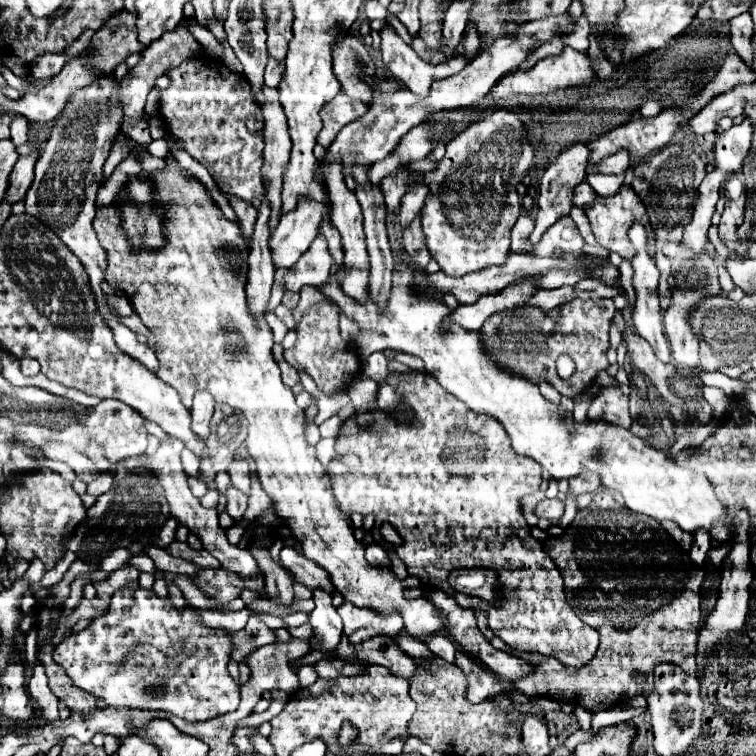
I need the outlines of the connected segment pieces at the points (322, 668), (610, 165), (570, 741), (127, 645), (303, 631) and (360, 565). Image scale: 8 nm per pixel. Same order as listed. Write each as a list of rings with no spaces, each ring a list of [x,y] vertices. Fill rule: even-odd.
[[[319,660],[317,664],[313,664],[315,672],[319,678],[339,678],[339,676],[353,676],[359,674],[363,670],[363,664],[349,664],[349,662],[341,662],[341,660]]]
[[[625,150],[607,156],[603,162],[599,164],[589,164],[587,166],[587,174],[623,174],[629,168],[629,154]]]
[[[591,728],[589,730],[587,730],[587,731],[583,731],[583,730],[580,729],[577,732],[573,733],[572,735],[570,735],[564,741],[564,745],[566,746],[566,748],[568,750],[570,750],[571,752],[573,752],[574,749],[575,749],[575,747],[578,744],[591,740],[594,735],[595,734],[591,730]]]
[[[123,588],[113,594],[107,614],[55,646],[53,660],[63,666],[77,688],[93,694],[105,706],[165,710],[199,722],[239,706],[239,686],[227,672],[231,652],[231,634],[205,626],[193,606],[177,610],[171,596],[161,598],[153,590]]]
[[[305,623],[302,626],[295,628],[288,628],[288,630],[292,637],[305,640],[305,642],[309,642],[309,640],[313,637],[313,628],[309,623]]]
[[[167,154],[165,168],[151,172],[149,182],[153,184],[151,198],[153,204],[149,206],[155,216],[161,218],[161,232],[163,232],[163,246],[161,248],[133,248],[129,244],[129,236],[123,228],[123,206],[111,206],[103,218],[95,218],[95,232],[101,242],[101,246],[107,250],[107,276],[105,280],[115,286],[117,290],[123,290],[123,294],[129,298],[131,306],[137,310],[143,324],[159,338],[159,372],[157,376],[173,386],[183,406],[189,408],[193,394],[197,390],[207,390],[215,398],[215,402],[229,404],[243,412],[243,416],[249,420],[249,436],[245,440],[249,454],[253,456],[257,464],[257,474],[263,490],[273,500],[275,512],[285,520],[291,534],[299,540],[301,550],[307,558],[315,560],[321,568],[325,568],[331,576],[331,582],[335,590],[353,606],[367,608],[377,612],[379,616],[389,616],[393,612],[401,614],[405,622],[405,634],[413,638],[425,638],[431,634],[439,634],[447,630],[447,616],[429,600],[423,596],[419,598],[407,598],[405,596],[405,582],[393,576],[393,572],[387,566],[375,566],[365,560],[365,548],[361,542],[353,536],[353,524],[347,514],[343,514],[333,498],[329,476],[323,468],[323,464],[317,460],[315,446],[305,440],[305,416],[303,410],[295,404],[295,396],[291,388],[287,388],[281,382],[279,366],[273,360],[271,348],[273,348],[273,334],[263,318],[257,320],[251,316],[247,308],[247,296],[243,292],[243,284],[247,284],[247,262],[245,254],[231,254],[227,256],[227,248],[237,248],[243,244],[243,238],[237,232],[235,222],[227,222],[221,208],[211,196],[211,190],[197,178],[183,176],[183,168],[177,164],[177,160]]]

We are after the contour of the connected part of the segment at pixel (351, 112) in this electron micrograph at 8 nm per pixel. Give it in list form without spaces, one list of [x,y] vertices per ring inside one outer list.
[[[343,90],[335,96],[335,100],[331,100],[329,104],[323,106],[321,110],[321,120],[323,120],[323,130],[317,138],[317,142],[327,148],[337,132],[341,130],[341,126],[345,126],[347,122],[355,120],[355,118],[361,118],[363,112],[367,112],[367,104],[359,102],[359,100],[351,100]]]

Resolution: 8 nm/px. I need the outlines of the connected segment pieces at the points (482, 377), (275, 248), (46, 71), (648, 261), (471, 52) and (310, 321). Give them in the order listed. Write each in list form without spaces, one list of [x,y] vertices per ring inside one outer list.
[[[403,260],[395,262],[395,274],[393,274],[393,290],[391,290],[391,298],[387,304],[385,312],[379,312],[379,308],[375,308],[375,304],[371,300],[367,300],[365,306],[355,304],[355,300],[351,300],[349,296],[343,296],[339,282],[335,280],[335,268],[331,272],[331,278],[327,280],[327,284],[321,288],[321,292],[325,296],[329,296],[333,302],[337,302],[337,306],[353,320],[357,320],[359,324],[359,338],[357,338],[357,350],[359,354],[365,358],[373,352],[385,352],[385,350],[395,350],[395,352],[407,352],[407,354],[415,354],[425,362],[425,370],[437,378],[437,382],[451,392],[455,398],[459,398],[461,402],[467,404],[467,408],[471,408],[473,412],[481,412],[487,414],[491,418],[495,418],[505,432],[511,438],[511,448],[523,456],[533,458],[535,462],[539,462],[547,474],[555,480],[559,478],[573,478],[583,474],[583,466],[597,474],[601,478],[601,484],[609,490],[619,490],[625,498],[625,506],[637,514],[647,514],[655,520],[673,520],[675,524],[681,526],[681,530],[685,532],[695,532],[699,528],[711,528],[711,522],[725,518],[727,516],[727,506],[717,498],[713,484],[709,482],[709,478],[681,468],[677,466],[665,452],[659,452],[655,448],[651,448],[645,440],[641,440],[639,436],[633,436],[629,430],[625,428],[611,428],[609,424],[581,424],[575,428],[573,434],[573,418],[571,414],[567,414],[567,420],[561,420],[563,410],[557,408],[557,404],[549,404],[545,402],[545,398],[539,394],[539,388],[535,384],[531,384],[529,380],[521,378],[521,376],[513,376],[505,370],[501,370],[485,352],[479,340],[479,330],[463,330],[459,326],[451,326],[449,330],[441,328],[441,320],[451,312],[443,302],[439,300],[431,300],[431,298],[423,298],[413,294],[411,290],[413,286],[413,266],[409,266]]]
[[[299,196],[295,210],[285,212],[279,222],[279,228],[275,228],[269,240],[273,264],[277,268],[291,268],[299,260],[299,256],[313,242],[327,210],[327,202],[317,202],[313,198]]]
[[[43,54],[43,56],[39,56],[39,60],[37,60],[35,64],[31,64],[31,72],[33,72],[37,78],[51,78],[51,76],[55,76],[67,62],[69,62],[69,58],[63,56],[63,54]]]
[[[633,220],[629,232],[627,232],[631,244],[635,246],[637,254],[633,256],[631,264],[633,264],[633,288],[635,288],[635,310],[633,310],[633,326],[635,326],[635,332],[639,336],[643,336],[651,348],[655,350],[655,354],[659,358],[667,358],[669,356],[669,344],[667,344],[667,338],[663,336],[663,324],[661,324],[661,318],[663,318],[663,310],[659,306],[659,296],[657,296],[657,284],[659,284],[659,270],[655,266],[655,260],[647,254],[647,242],[649,242],[649,232],[645,228],[645,224],[641,224],[639,220]]]
[[[471,22],[467,28],[465,28],[465,38],[463,38],[465,42],[465,58],[467,60],[473,60],[473,56],[479,52],[479,48],[481,48],[481,44],[479,44],[479,34],[477,34],[477,28],[475,28],[475,24]]]
[[[329,302],[313,306],[301,318],[301,322],[297,324],[297,344],[291,350],[285,350],[285,360],[297,370],[305,370],[313,378],[313,382],[327,394],[345,388],[355,378],[361,366],[361,360],[355,356],[353,348],[343,342],[339,334],[339,312]]]

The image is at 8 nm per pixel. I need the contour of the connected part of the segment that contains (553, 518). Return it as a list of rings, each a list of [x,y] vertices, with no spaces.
[[[545,498],[543,502],[539,502],[537,504],[537,508],[535,508],[535,514],[539,516],[539,518],[547,518],[549,522],[559,522],[559,518],[563,516],[563,512],[565,512],[565,504],[563,504],[563,500],[559,500],[559,498]]]

